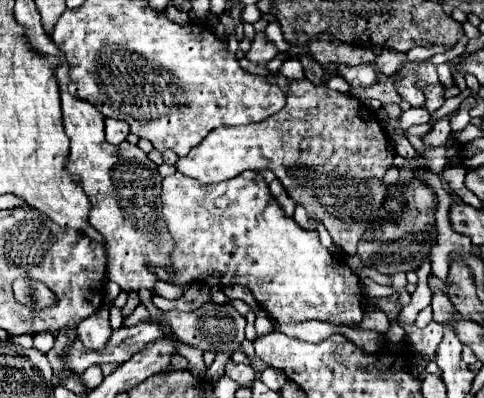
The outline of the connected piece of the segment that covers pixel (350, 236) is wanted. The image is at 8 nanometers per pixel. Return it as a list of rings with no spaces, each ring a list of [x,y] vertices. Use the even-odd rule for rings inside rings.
[[[291,80],[283,110],[259,124],[215,128],[197,148],[193,148],[193,152],[179,158],[175,168],[203,184],[223,182],[245,170],[273,170],[277,180],[281,180],[283,188],[289,192],[289,198],[293,198],[295,204],[301,204],[317,224],[327,228],[337,248],[353,256],[367,226],[373,224],[373,216],[381,210],[387,198],[383,176],[393,166],[393,158],[395,148],[373,110],[361,106],[351,94],[341,94],[327,86],[315,86],[309,80]]]

